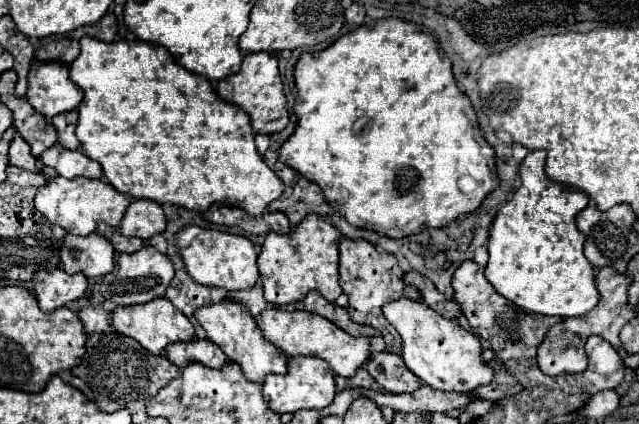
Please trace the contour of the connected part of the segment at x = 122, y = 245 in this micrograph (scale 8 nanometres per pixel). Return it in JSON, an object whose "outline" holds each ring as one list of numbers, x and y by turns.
{"outline":[[98,225,98,233,106,235,112,241,112,245,114,245,114,249,118,253,134,253,140,247,144,247,142,239,138,239,138,237,124,237,122,233,118,233,118,229,108,227,108,225]]}

